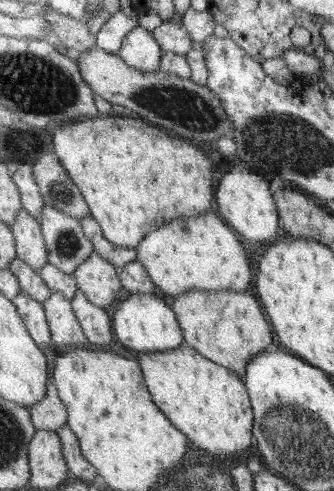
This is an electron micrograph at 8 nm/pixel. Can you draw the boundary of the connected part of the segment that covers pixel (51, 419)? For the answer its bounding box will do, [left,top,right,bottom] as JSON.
[30,345,69,432]

